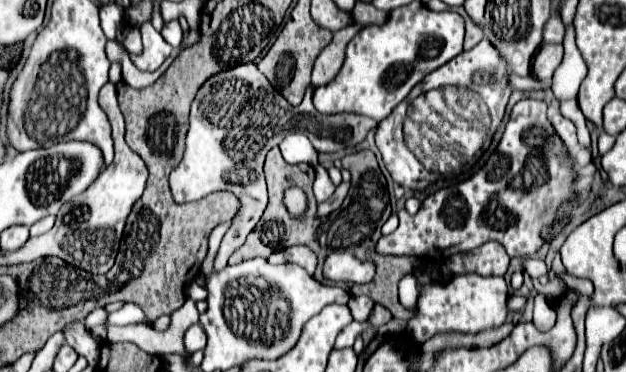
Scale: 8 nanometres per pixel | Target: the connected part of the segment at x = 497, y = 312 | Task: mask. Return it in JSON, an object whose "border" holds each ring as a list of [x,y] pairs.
{"border":[[[477,273],[451,275],[447,283],[431,283],[419,291],[417,313],[409,321],[407,333],[419,345],[437,333],[467,333],[501,327],[507,319],[507,281],[503,277],[483,277]]]}

